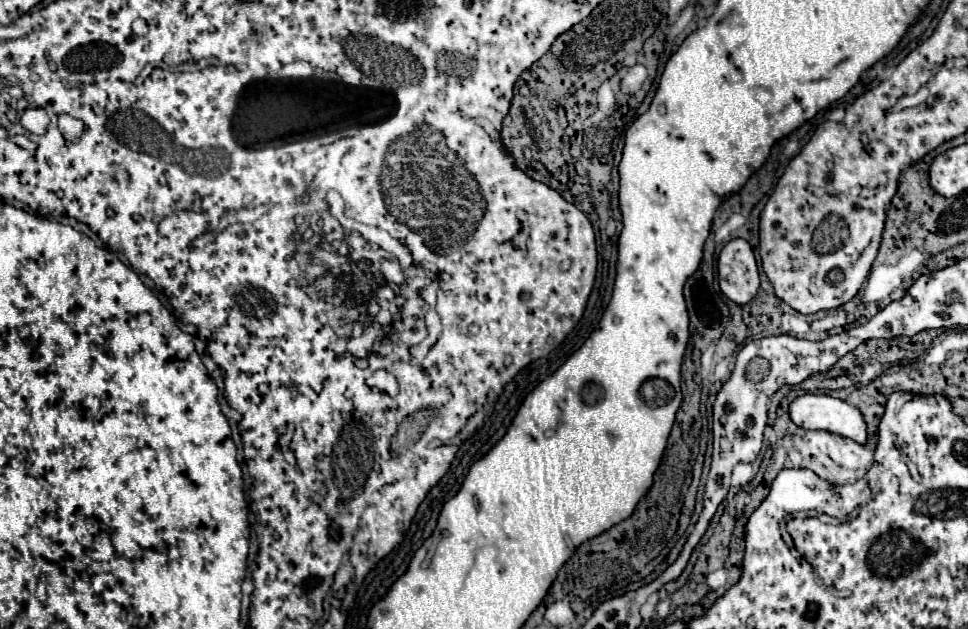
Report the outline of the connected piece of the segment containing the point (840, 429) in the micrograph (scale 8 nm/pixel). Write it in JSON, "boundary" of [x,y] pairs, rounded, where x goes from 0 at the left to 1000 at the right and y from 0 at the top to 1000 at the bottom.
{"boundary":[[[831,626],[814,645],[818,671],[835,684],[853,684],[880,696],[888,706],[895,703],[895,674],[888,652],[874,642],[872,636],[853,626]]]}

